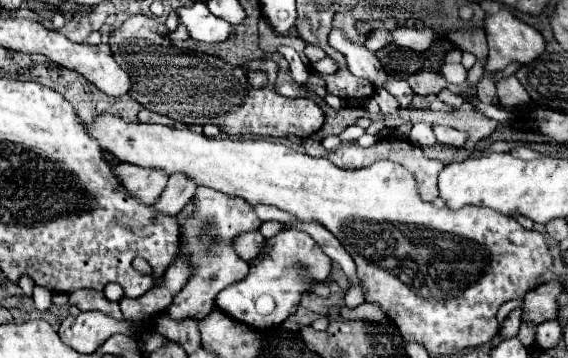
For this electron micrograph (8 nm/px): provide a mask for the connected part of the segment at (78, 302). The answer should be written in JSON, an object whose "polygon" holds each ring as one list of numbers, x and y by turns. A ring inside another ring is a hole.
{"polygon":[[81,289,73,295,69,295,69,303,75,305,79,311,101,311,105,315,111,315,115,321,123,321,119,303,111,303,105,299,103,293]]}

